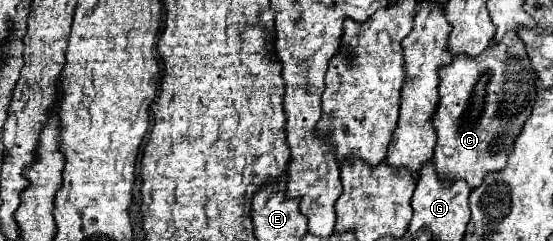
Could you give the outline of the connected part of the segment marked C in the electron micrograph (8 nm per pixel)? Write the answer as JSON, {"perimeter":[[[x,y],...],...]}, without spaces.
{"perimeter":[[[515,31],[505,33],[505,41],[491,43],[481,55],[455,55],[453,61],[439,69],[439,103],[433,115],[437,145],[433,165],[439,181],[467,181],[471,189],[495,171],[505,169],[509,153],[537,97],[537,77],[531,67],[525,43]]]}

